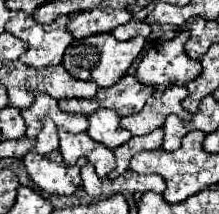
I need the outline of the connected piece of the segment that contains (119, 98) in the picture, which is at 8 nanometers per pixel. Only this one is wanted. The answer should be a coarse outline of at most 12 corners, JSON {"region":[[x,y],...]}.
{"region":[[126,74],[94,98],[60,100],[64,112],[92,114],[112,108],[120,116],[140,112],[154,88]]}

